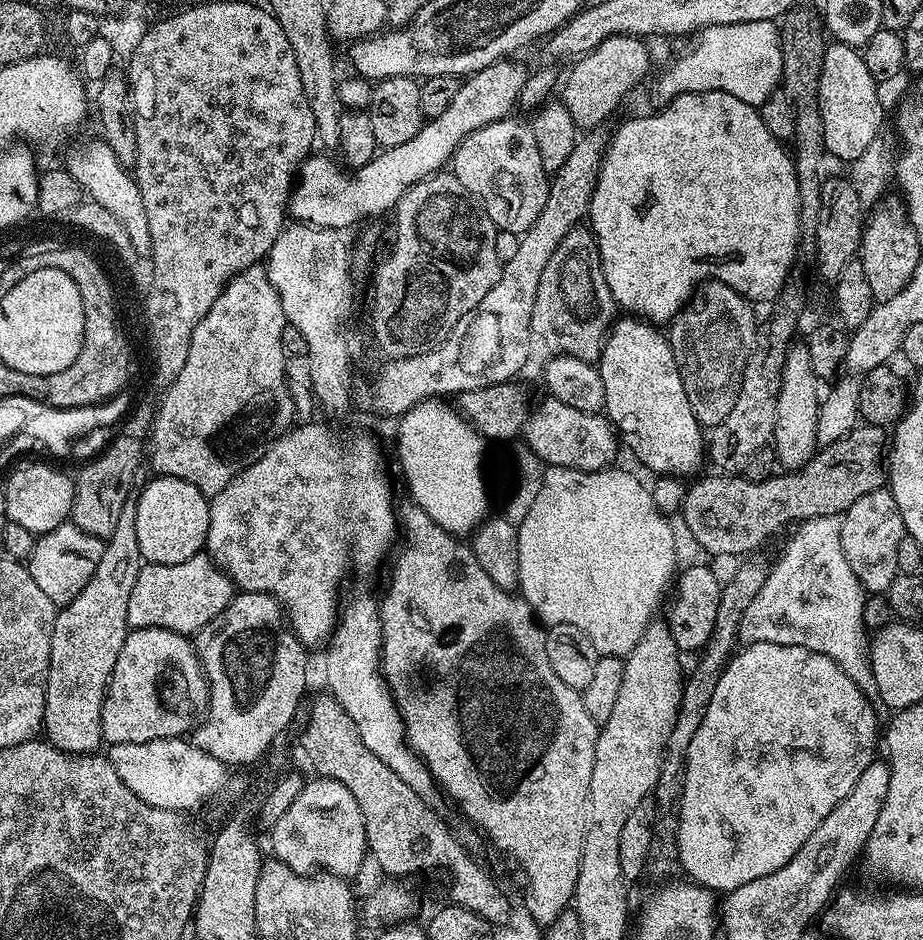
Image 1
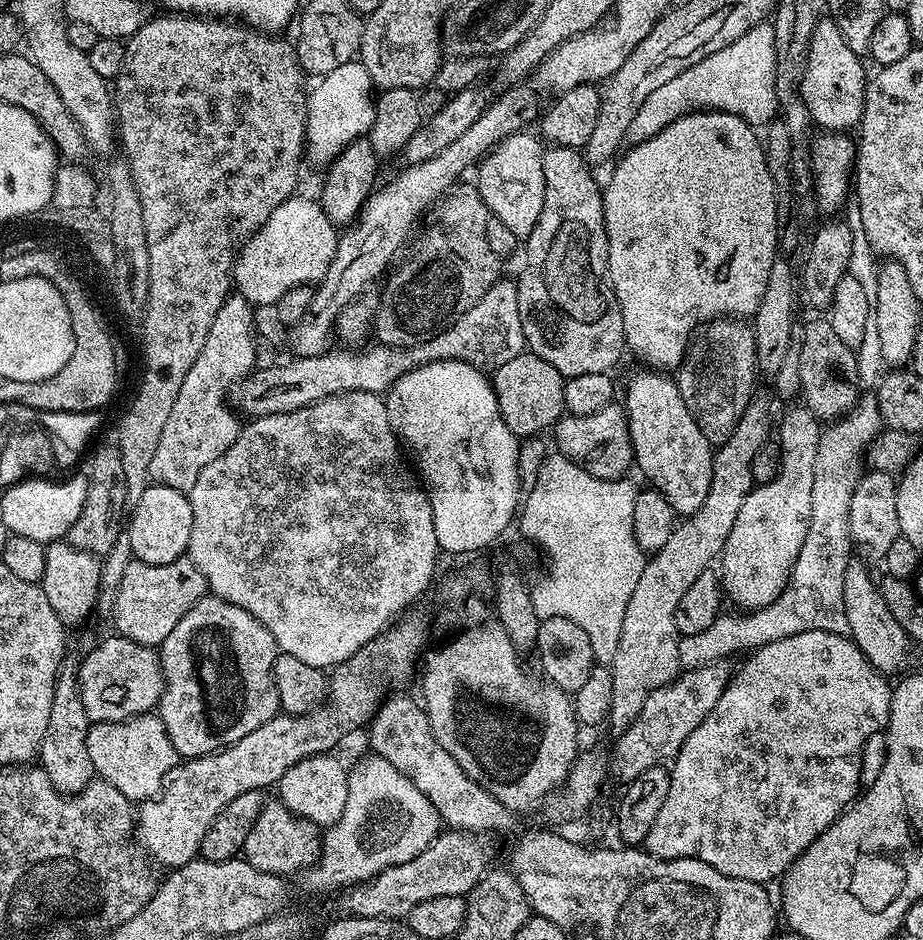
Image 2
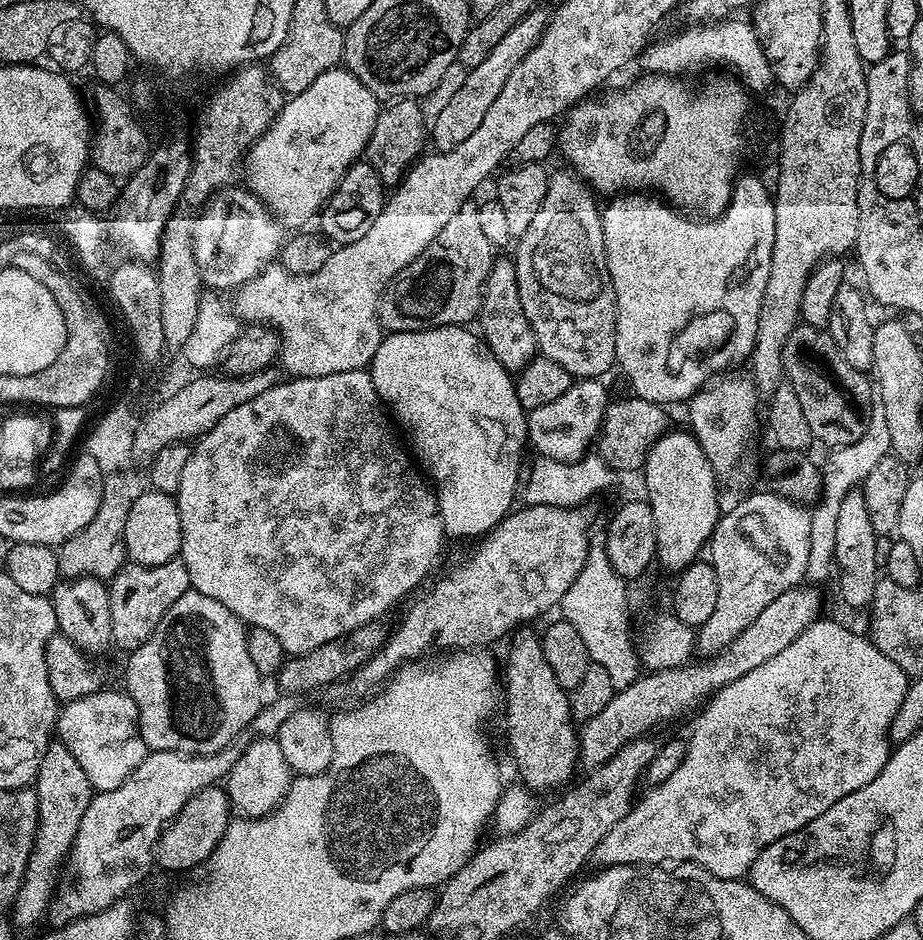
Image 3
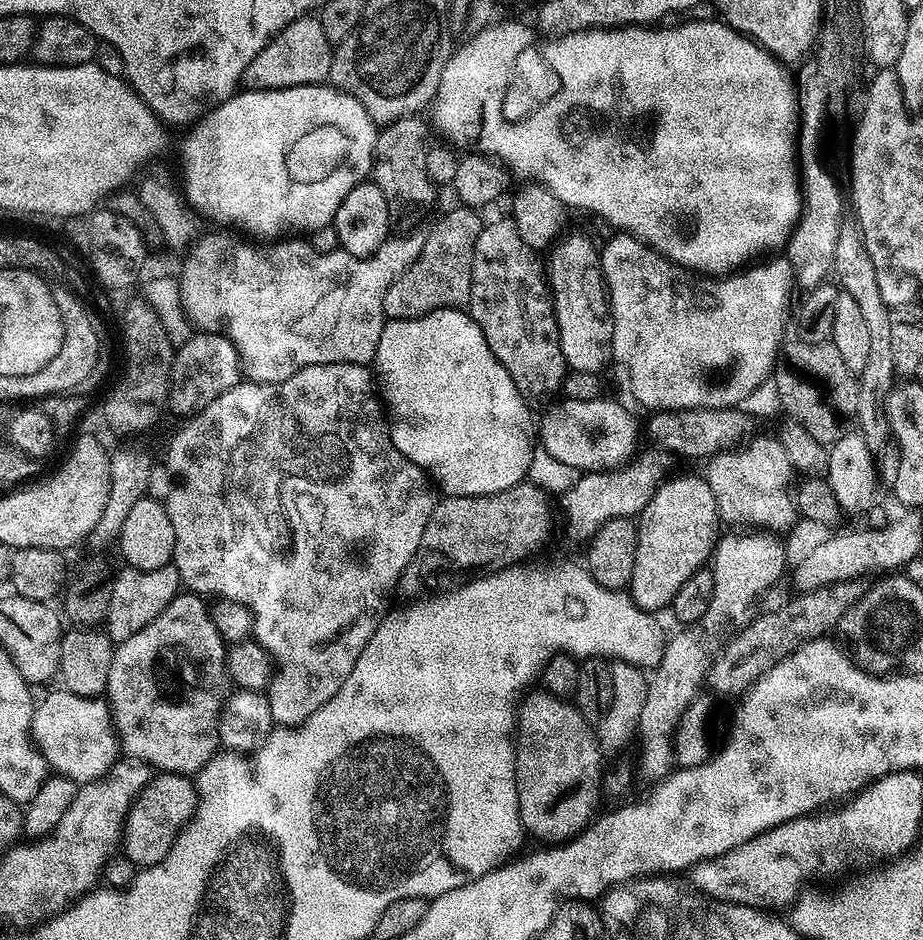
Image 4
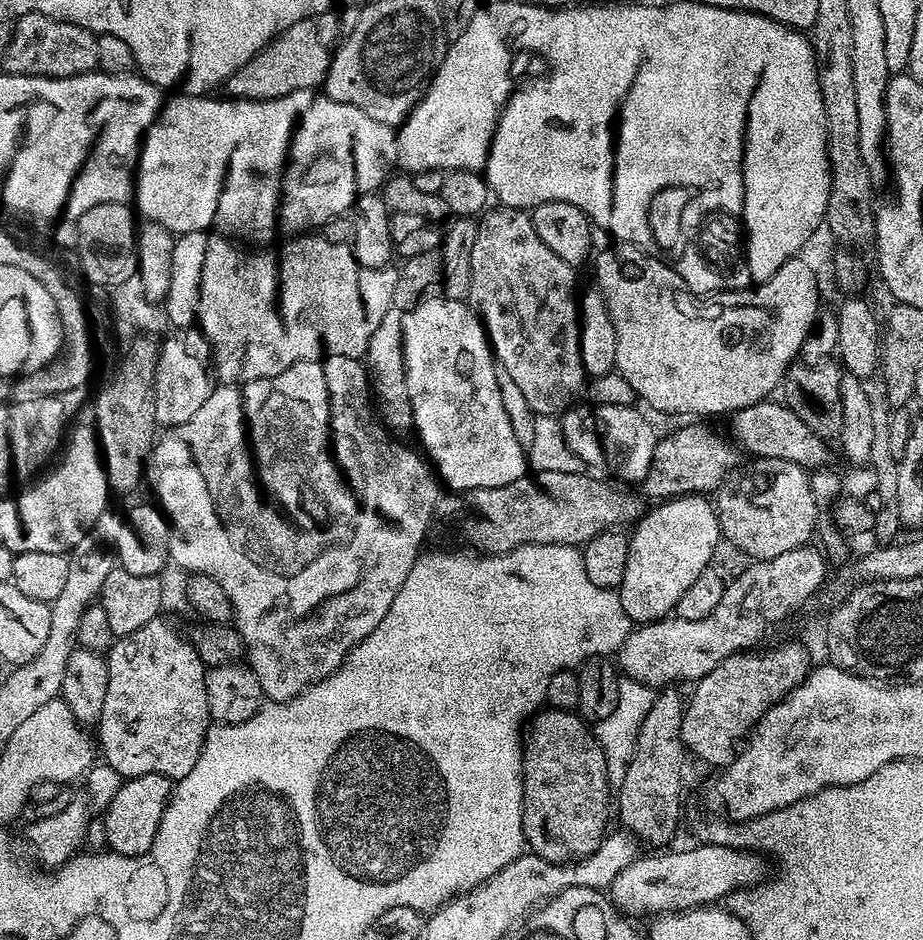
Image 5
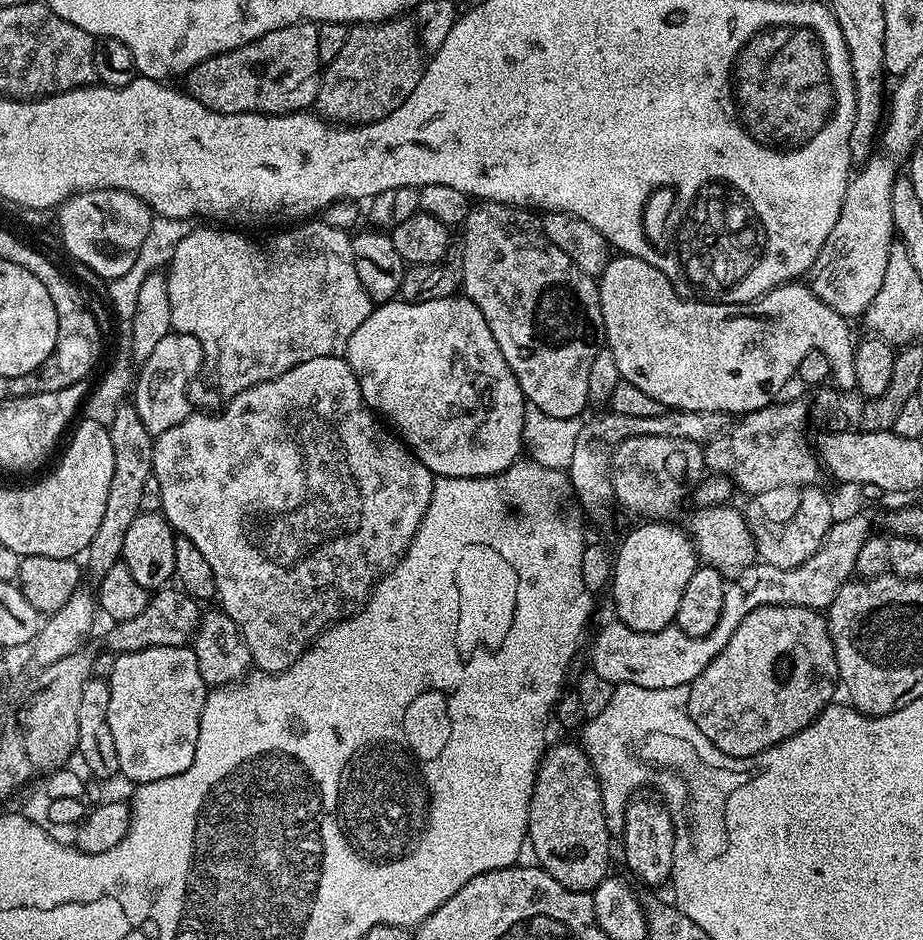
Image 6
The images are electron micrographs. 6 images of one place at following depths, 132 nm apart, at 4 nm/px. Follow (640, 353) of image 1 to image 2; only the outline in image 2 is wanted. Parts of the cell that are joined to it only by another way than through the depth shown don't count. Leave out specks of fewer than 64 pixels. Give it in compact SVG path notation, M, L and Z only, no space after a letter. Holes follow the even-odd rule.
M644 370L641 376L636 376L629 382L628 389L624 392L624 400L622 399L622 407L628 416L635 467L640 467L641 474L648 479L645 481L658 489L681 517L693 516L698 506L702 506L706 493L710 491L714 445L706 438L706 434L702 434L698 422L694 422L686 402L682 402L682 394L675 379L660 370Z

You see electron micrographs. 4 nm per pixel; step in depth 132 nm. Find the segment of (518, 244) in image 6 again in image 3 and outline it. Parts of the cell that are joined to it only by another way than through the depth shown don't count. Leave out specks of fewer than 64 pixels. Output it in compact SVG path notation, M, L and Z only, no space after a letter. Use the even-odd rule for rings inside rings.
M496 258L492 261L492 269L484 283L484 301L480 307L479 324L484 343L488 345L494 358L502 362L506 371L519 374L538 355L534 330L526 318L526 310L522 310L522 298L518 296L516 265L511 259Z

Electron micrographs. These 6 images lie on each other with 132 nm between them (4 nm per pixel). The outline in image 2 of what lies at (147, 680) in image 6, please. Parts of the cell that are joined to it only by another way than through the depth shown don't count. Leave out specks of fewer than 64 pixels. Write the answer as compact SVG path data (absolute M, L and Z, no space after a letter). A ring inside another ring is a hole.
M206 594L170 630L170 635L158 646L164 675L164 692L160 695L158 714L166 726L177 757L205 756L229 748L238 738L246 738L262 722L270 722L281 711L280 695L274 676L278 649L270 630L242 610L234 602Z

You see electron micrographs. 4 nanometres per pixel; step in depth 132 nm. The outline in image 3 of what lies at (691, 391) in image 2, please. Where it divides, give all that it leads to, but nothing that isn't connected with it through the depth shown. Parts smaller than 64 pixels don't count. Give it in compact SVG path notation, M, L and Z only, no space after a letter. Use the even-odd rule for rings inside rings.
M724 374L713 379L686 404L687 427L695 436L698 446L702 446L702 454L706 454L710 466L720 478L743 466L752 448L752 439L756 436L756 386L747 375L732 375Z

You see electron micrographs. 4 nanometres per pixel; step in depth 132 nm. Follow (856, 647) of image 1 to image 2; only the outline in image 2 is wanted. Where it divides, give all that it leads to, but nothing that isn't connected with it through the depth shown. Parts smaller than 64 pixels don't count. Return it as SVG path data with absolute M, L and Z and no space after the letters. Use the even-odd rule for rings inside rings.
M868 390L847 416L839 417L821 431L818 455L814 457L814 490L810 490L810 530L806 530L806 542L802 542L788 585L770 606L736 614L740 616L721 614L706 626L706 630L681 636L680 662L685 669L700 668L714 660L731 657L731 652L755 650L806 630L826 630L848 636L842 582L854 556L850 538L850 498L852 487L862 475L862 457L867 446L881 430L879 402L875 391Z

